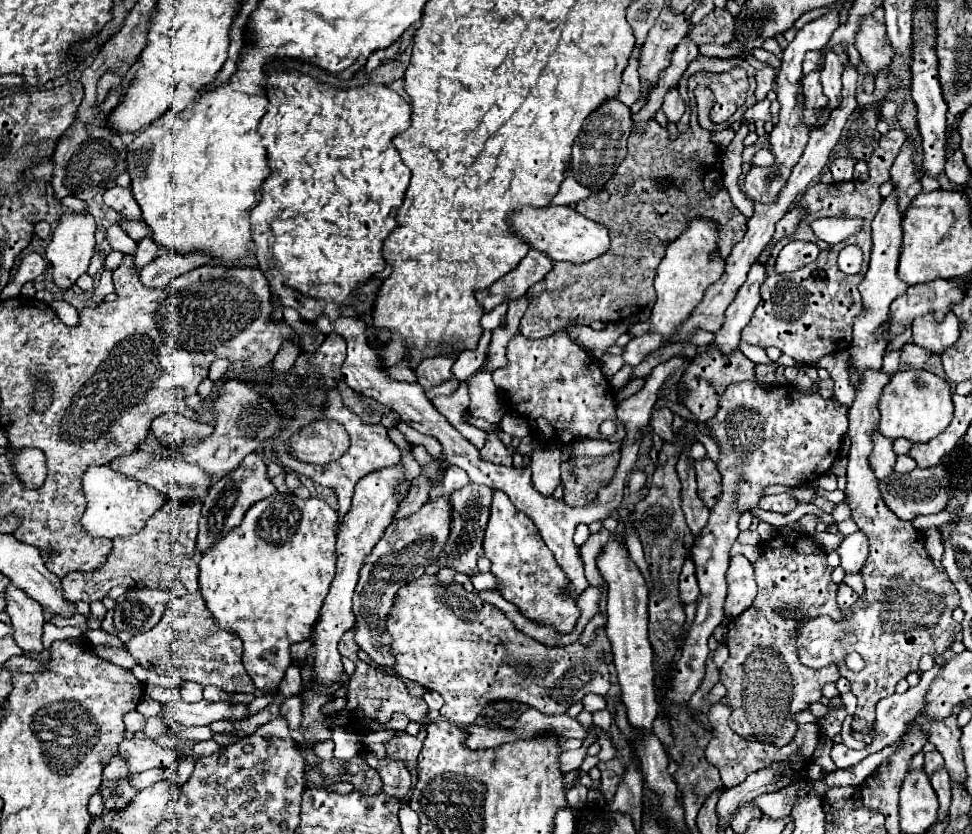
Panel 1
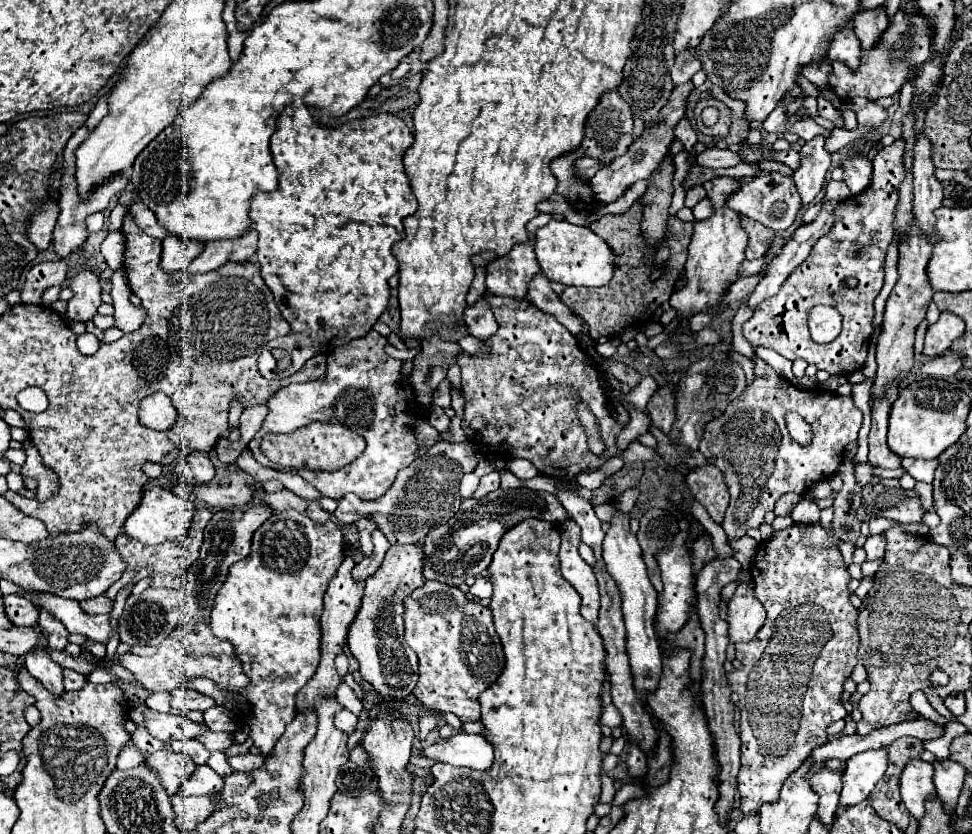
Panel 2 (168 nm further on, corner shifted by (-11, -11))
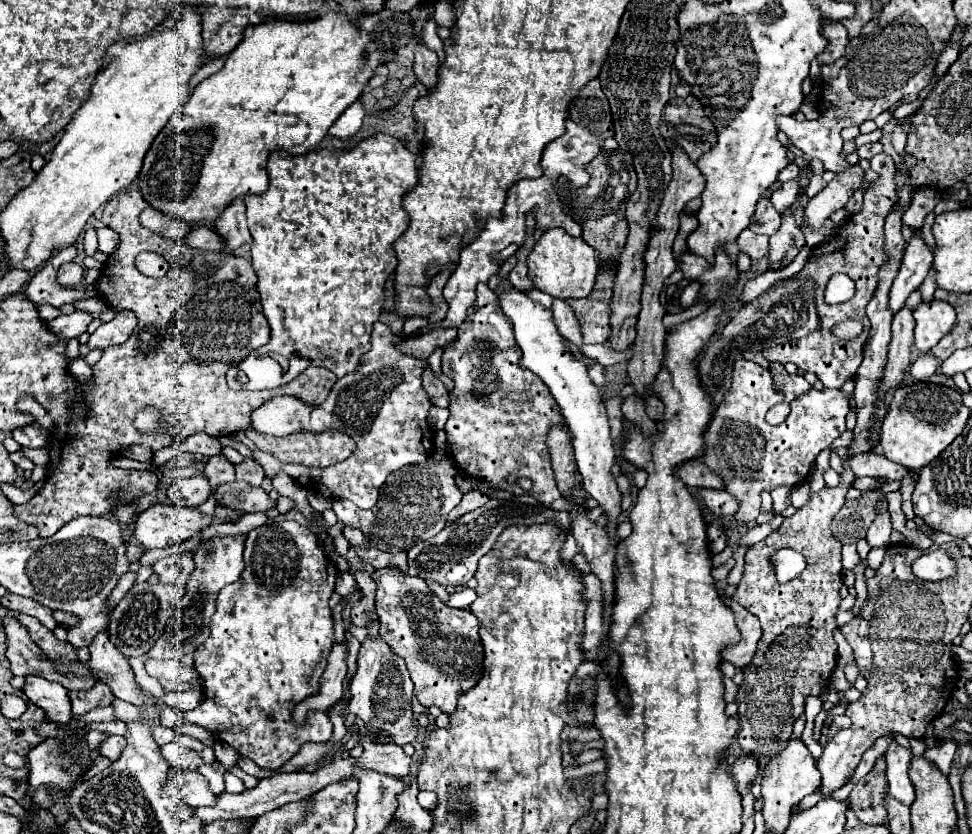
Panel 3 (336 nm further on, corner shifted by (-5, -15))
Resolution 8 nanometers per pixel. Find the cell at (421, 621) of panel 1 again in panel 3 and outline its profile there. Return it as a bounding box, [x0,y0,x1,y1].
[373,568,483,714]

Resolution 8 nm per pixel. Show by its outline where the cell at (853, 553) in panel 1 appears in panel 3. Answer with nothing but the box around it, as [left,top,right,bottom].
[867,508,893,548]

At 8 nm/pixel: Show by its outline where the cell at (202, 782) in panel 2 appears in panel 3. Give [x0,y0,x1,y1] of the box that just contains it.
[199,764,225,794]

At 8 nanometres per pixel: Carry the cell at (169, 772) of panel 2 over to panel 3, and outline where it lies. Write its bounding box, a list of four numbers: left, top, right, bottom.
[169,766,215,806]

